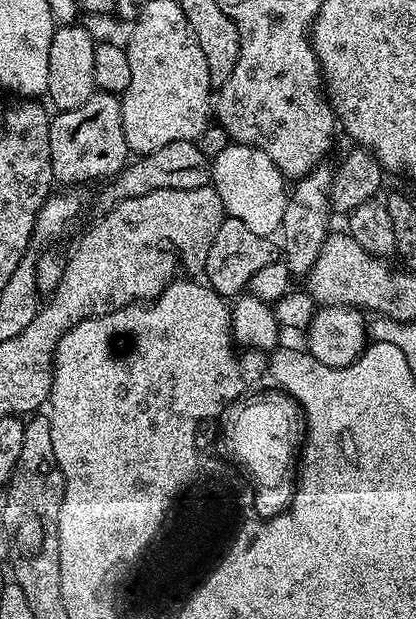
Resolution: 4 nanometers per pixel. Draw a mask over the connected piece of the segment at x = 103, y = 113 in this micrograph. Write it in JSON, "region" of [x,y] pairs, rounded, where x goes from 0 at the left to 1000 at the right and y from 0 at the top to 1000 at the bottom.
{"region":[[[228,147],[178,178],[137,179],[120,194],[125,288],[144,300],[202,300],[209,291],[276,286],[313,258],[296,216],[291,157],[274,149]]]}

